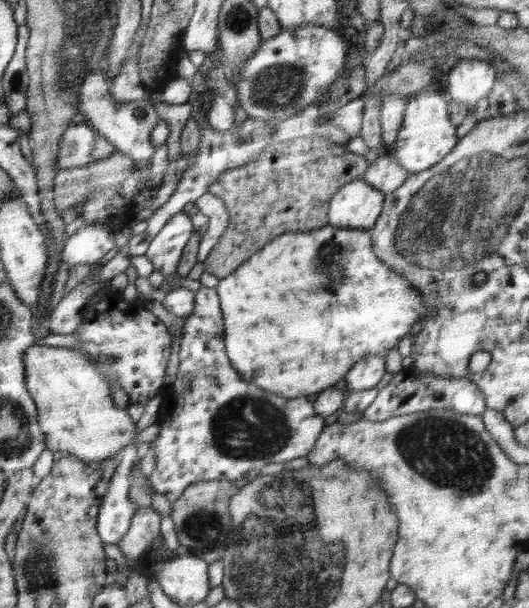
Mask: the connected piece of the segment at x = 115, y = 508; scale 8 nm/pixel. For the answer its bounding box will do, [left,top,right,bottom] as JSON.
[96,444,136,545]

